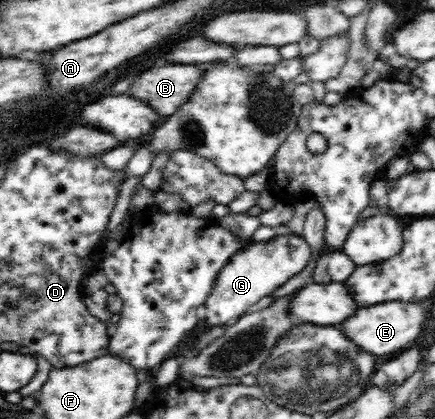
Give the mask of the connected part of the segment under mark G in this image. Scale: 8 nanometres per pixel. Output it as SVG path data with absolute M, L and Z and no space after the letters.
M279 231L268 241L253 242L236 251L217 275L211 293L204 303L207 307L205 320L211 325L226 324L233 317L241 317L249 307L270 296L275 289L285 285L307 267L313 250L302 235Z

